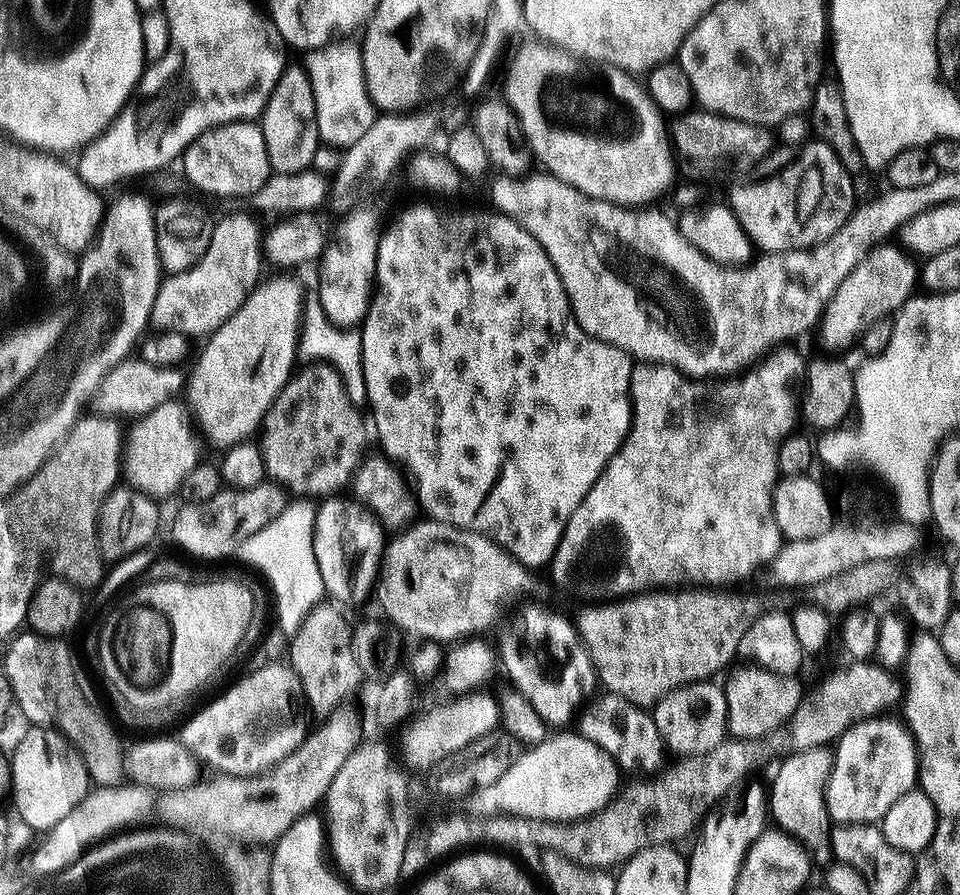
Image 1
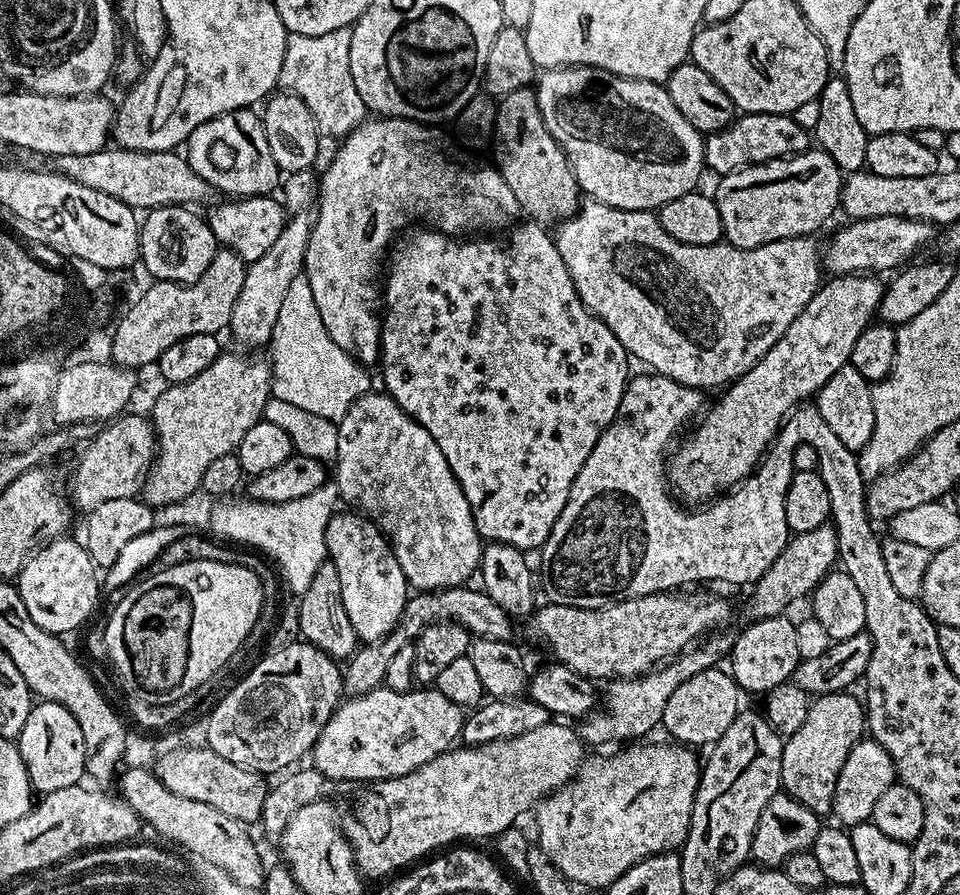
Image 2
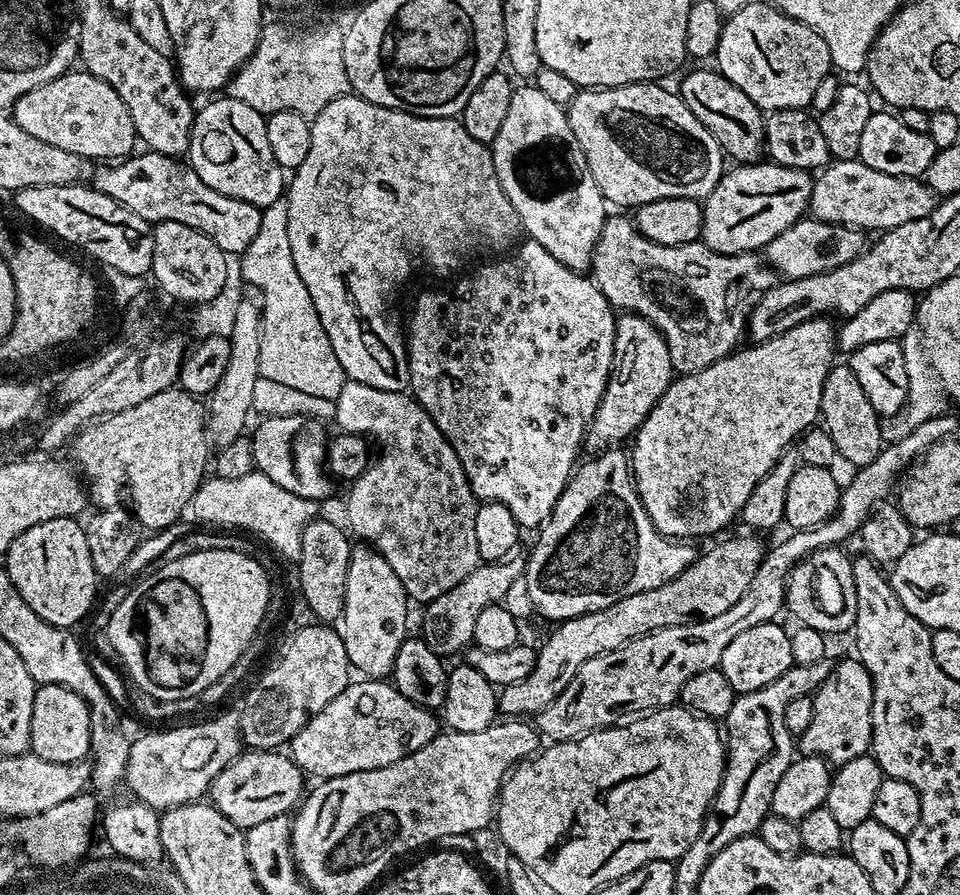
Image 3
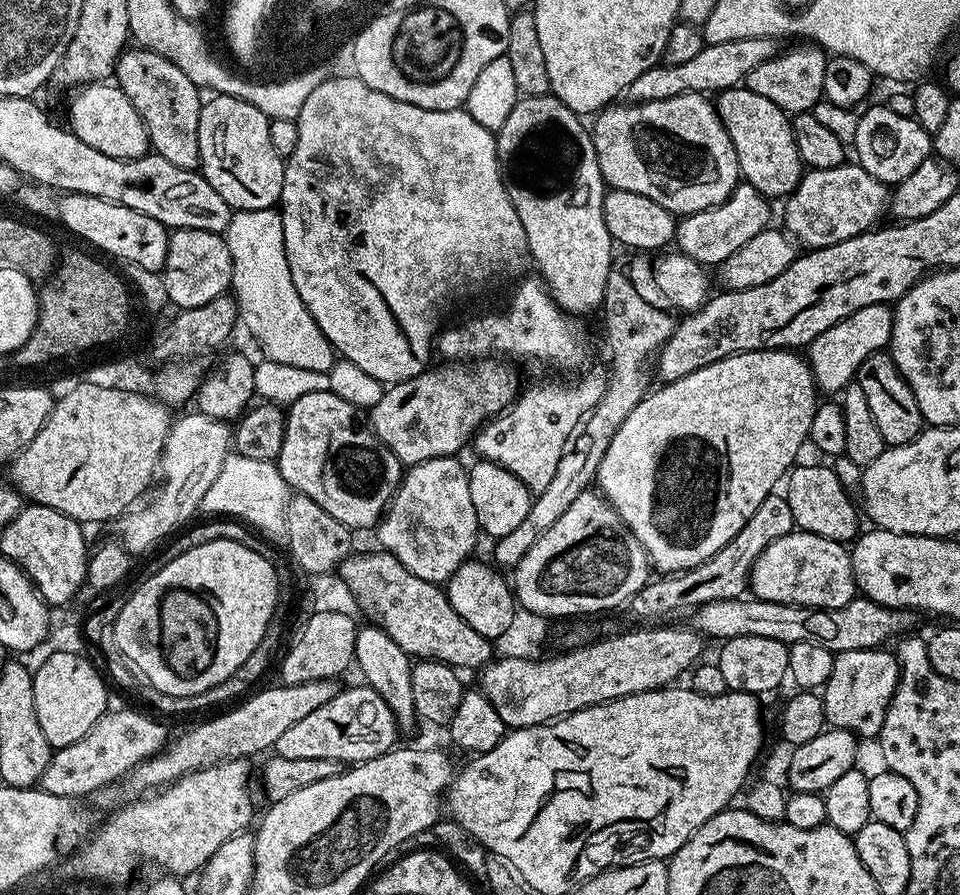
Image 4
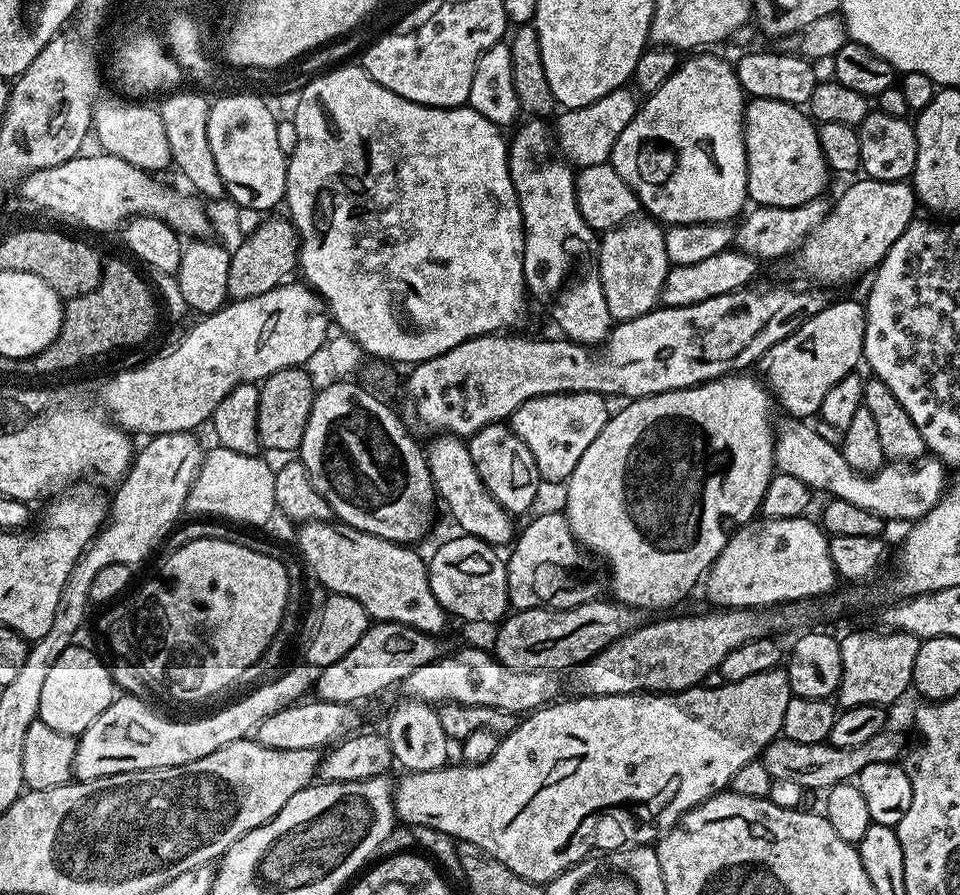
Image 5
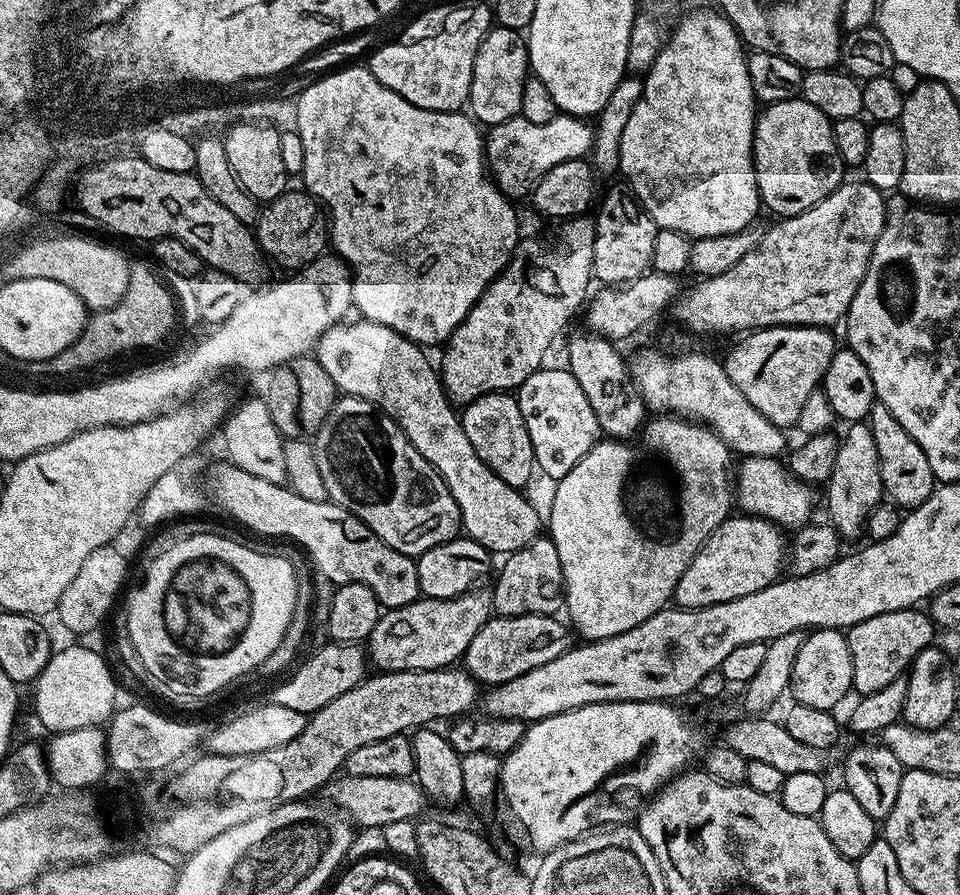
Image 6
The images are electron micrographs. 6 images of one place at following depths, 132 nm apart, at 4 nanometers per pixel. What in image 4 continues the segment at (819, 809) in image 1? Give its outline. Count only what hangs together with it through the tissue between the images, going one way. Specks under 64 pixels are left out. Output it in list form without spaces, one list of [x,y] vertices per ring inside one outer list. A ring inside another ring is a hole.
[[[883,647],[866,650],[846,650],[834,655],[834,670],[824,684],[824,713],[828,724],[853,732],[858,738],[879,737],[886,710],[896,693],[900,681],[900,664],[895,655]]]

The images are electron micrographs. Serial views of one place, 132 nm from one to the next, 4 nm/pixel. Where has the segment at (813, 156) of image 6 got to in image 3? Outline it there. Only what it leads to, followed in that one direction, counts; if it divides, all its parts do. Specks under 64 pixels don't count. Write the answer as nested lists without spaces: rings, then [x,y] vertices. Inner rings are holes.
[[[696,66],[693,72],[683,73],[684,81],[678,87],[679,96],[686,102],[690,114],[694,114],[694,118],[698,118],[710,134],[714,134],[729,161],[737,165],[757,163],[765,151],[765,117],[760,107],[750,102],[750,98],[746,98],[746,94],[742,94],[742,90],[738,90],[738,86],[734,86],[734,82],[730,82],[719,70],[704,67],[708,66]]]

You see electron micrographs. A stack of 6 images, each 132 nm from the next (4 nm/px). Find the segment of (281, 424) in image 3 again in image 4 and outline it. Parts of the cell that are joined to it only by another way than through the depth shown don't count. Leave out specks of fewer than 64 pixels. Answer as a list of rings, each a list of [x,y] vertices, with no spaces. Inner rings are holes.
[[[333,392],[303,394],[287,405],[278,467],[293,493],[314,498],[347,528],[375,529],[402,483],[399,458],[360,421],[361,413]]]

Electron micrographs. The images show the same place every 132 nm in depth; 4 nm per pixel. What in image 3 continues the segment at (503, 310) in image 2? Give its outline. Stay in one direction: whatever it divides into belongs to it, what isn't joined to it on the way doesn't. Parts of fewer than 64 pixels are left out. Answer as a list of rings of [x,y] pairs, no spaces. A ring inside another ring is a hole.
[[[525,239],[511,254],[504,254],[481,264],[484,264],[481,268],[473,267],[464,274],[469,276],[461,275],[461,280],[453,286],[452,292],[443,292],[436,288],[433,292],[424,292],[417,298],[416,305],[412,308],[412,321],[409,324],[407,321],[406,324],[410,392],[428,411],[438,430],[450,442],[454,454],[458,454],[458,462],[462,462],[462,470],[477,501],[506,506],[506,510],[510,510],[521,529],[536,530],[545,520],[551,518],[562,490],[577,467],[576,455],[581,455],[584,434],[608,385],[608,376],[612,373],[617,313],[595,280],[562,266],[562,262],[558,262],[558,258],[554,258],[554,254],[546,250],[546,246],[538,246],[538,242],[533,240]]]

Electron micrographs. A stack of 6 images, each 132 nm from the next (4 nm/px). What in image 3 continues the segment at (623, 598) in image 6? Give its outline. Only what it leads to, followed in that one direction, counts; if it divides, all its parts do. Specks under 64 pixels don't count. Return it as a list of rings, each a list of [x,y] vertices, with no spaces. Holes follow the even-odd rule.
[[[828,318],[807,320],[774,338],[753,343],[751,345],[753,348],[741,347],[732,355],[724,356],[718,362],[714,362],[702,370],[680,374],[673,379],[666,394],[662,394],[662,398],[658,398],[654,410],[650,410],[650,414],[644,419],[640,429],[635,432],[636,445],[630,448],[630,463],[632,478],[636,482],[636,493],[640,496],[646,514],[650,516],[654,526],[662,535],[669,538],[692,538],[688,536],[712,536],[715,532],[722,531],[735,516],[737,519],[743,513],[746,502],[750,498],[750,494],[754,494],[758,482],[762,482],[762,478],[766,478],[768,471],[780,461],[781,456],[791,449],[788,447],[791,444],[793,447],[800,437],[817,423],[822,402],[822,386],[826,382],[826,374],[834,363],[832,355],[837,355],[838,352],[836,345],[838,332],[834,324],[832,328],[832,324],[833,321]]]

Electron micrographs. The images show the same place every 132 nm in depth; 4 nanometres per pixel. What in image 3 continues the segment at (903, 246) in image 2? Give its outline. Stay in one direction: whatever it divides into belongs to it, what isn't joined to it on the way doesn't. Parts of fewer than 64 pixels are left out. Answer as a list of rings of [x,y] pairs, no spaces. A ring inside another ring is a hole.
[[[815,218],[799,220],[778,238],[770,241],[762,249],[763,259],[777,277],[784,280],[810,278],[814,274],[826,274],[838,266],[846,266],[854,258],[858,258],[866,247],[865,233],[858,228],[847,228],[841,224],[827,224]]]

